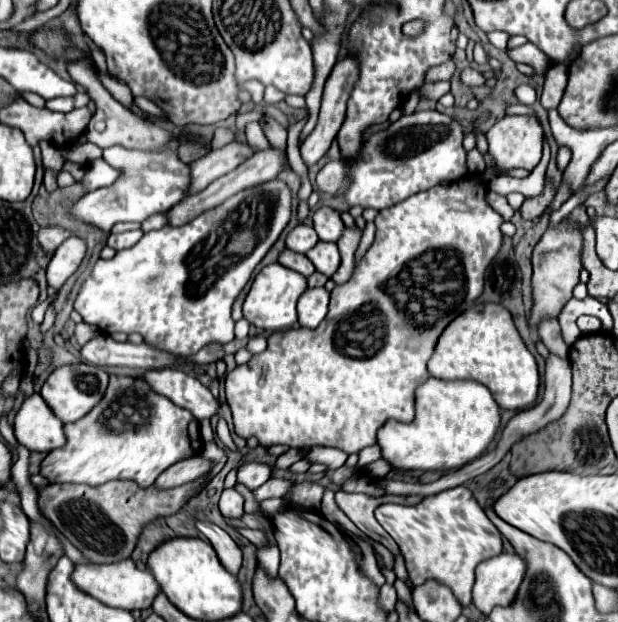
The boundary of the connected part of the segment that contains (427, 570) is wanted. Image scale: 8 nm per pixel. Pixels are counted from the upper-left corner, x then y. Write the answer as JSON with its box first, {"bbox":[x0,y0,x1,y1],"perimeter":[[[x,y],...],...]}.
{"bbox":[376,486,502,606],"perimeter":[[[464,486],[426,496],[416,506],[382,504],[376,510],[376,518],[398,544],[412,584],[420,586],[428,580],[442,582],[444,586],[450,586],[460,606],[468,606],[472,600],[476,566],[502,552],[500,532]]]}

